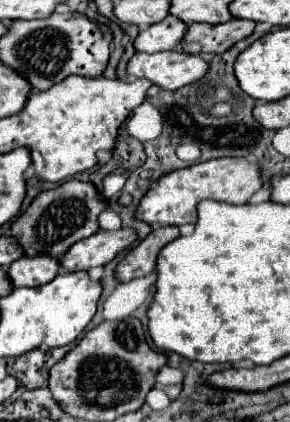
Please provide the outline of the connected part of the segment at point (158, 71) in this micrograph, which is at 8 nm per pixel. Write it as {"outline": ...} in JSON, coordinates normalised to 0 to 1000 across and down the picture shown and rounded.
{"outline":[[[631,121],[569,126],[466,126],[438,149],[438,178],[507,187],[569,216],[610,216],[631,201],[672,197],[721,164],[714,145],[686,130]]]}

